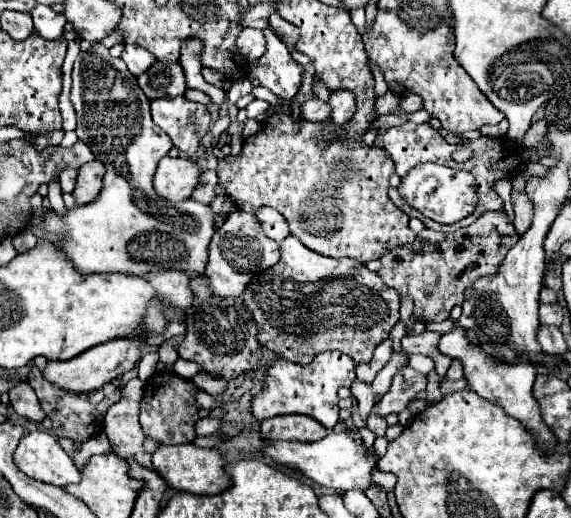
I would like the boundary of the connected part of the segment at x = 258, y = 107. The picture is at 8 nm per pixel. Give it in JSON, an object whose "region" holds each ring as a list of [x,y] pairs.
{"region":[[[255,99],[253,103],[249,103],[249,105],[245,107],[245,113],[247,113],[247,119],[257,119],[257,117],[263,115],[267,109],[269,109],[269,103],[267,103],[267,101]]]}

